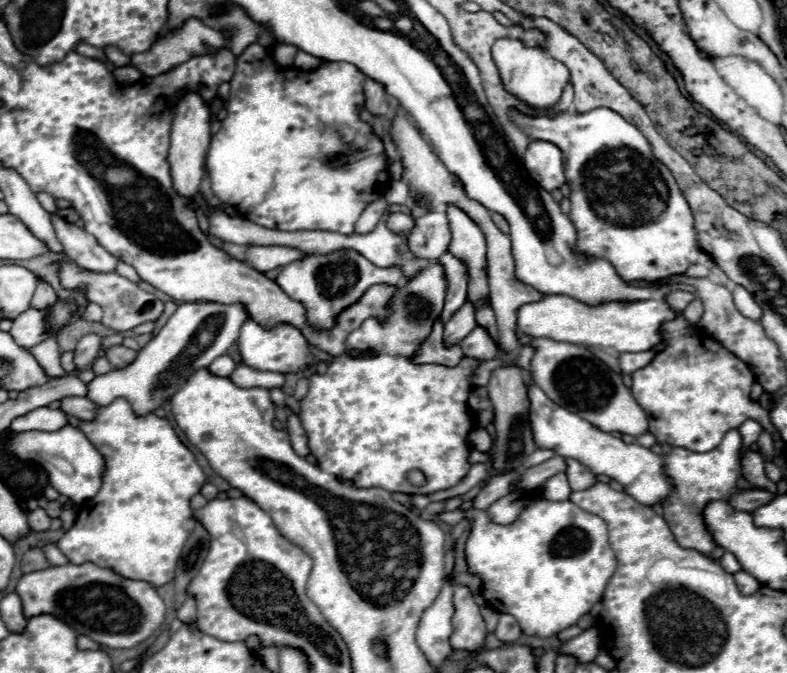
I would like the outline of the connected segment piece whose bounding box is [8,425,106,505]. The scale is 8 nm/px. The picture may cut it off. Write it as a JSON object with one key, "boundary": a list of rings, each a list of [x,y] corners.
{"boundary":[[[66,425],[60,431],[52,433],[20,433],[14,435],[8,441],[8,451],[14,453],[18,459],[32,459],[38,461],[50,475],[50,485],[72,499],[76,505],[82,505],[84,501],[92,499],[100,485],[102,485],[102,475],[106,471],[106,463],[102,453],[80,433],[78,427]]]}

